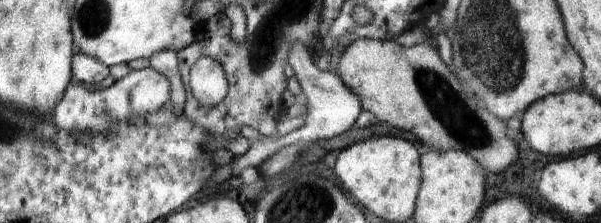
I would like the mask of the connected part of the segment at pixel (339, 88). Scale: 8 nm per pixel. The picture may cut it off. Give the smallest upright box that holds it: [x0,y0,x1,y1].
[280,41,362,146]

